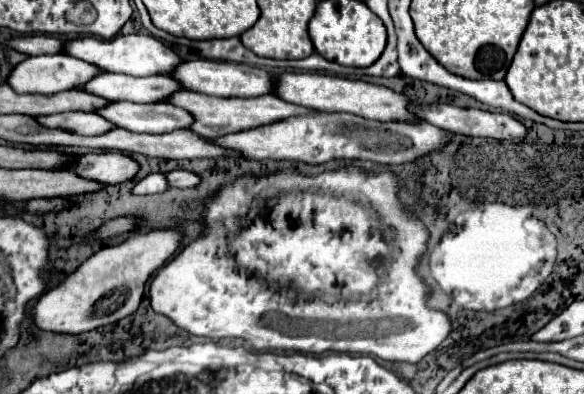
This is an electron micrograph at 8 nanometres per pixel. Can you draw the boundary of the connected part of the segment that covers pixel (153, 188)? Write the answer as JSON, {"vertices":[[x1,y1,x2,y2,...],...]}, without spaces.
{"vertices":[[152,173,136,183,134,193,136,195,154,195,164,193,168,189,168,179,164,179,164,173]]}

